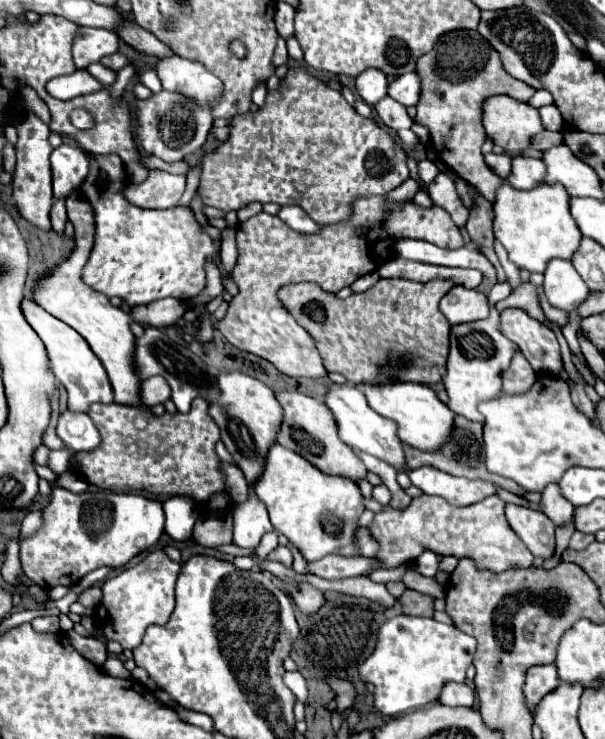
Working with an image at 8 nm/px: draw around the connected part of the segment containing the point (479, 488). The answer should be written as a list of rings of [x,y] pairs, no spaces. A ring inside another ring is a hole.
[[[421,466],[409,472],[413,486],[429,496],[441,496],[453,506],[469,506],[487,496],[493,496],[497,488],[485,480],[469,480],[457,478],[451,474],[443,474],[431,466]]]

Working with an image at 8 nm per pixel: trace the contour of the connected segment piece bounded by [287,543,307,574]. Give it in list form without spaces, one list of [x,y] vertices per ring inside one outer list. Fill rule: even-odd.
[[[291,543],[287,545],[293,553],[294,562],[293,562],[293,569],[295,572],[299,574],[307,573],[307,562],[299,552],[299,550],[294,547]]]

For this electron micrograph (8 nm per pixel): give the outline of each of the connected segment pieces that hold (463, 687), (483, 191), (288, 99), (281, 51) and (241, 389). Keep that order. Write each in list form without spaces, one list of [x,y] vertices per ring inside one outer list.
[[[449,682],[443,686],[439,702],[445,706],[473,706],[475,692],[467,684]]]
[[[453,30],[443,34],[433,50],[417,60],[415,72],[421,78],[415,122],[429,130],[437,158],[473,186],[477,194],[493,202],[495,190],[503,180],[485,164],[481,154],[481,146],[487,140],[481,122],[481,106],[491,94],[507,94],[519,102],[527,102],[535,90],[505,72],[499,52],[477,30]]]
[[[295,64],[295,66],[289,66],[289,72],[287,76],[279,82],[279,90],[275,92],[267,92],[265,96],[265,104],[257,110],[257,112],[249,112],[249,114],[243,114],[243,116],[235,116],[231,122],[229,122],[229,138],[217,148],[217,150],[211,150],[211,152],[205,152],[201,162],[197,164],[201,168],[201,176],[199,176],[199,186],[197,186],[197,194],[201,196],[203,204],[205,206],[213,206],[213,208],[219,208],[223,212],[231,212],[231,210],[239,210],[251,202],[261,202],[261,204],[267,204],[267,202],[275,202],[279,206],[285,206],[285,204],[297,204],[301,206],[311,220],[315,220],[317,224],[321,226],[327,226],[331,222],[341,222],[345,218],[351,216],[351,202],[355,196],[385,196],[387,192],[391,192],[393,188],[397,188],[403,180],[409,178],[409,170],[407,170],[407,164],[405,164],[405,152],[395,146],[391,134],[387,130],[383,130],[381,126],[377,126],[375,120],[367,120],[363,116],[359,116],[349,104],[347,100],[333,88],[329,88],[325,82],[317,80],[315,76],[311,76],[307,72],[305,66],[301,64]]]
[[[279,36],[279,40],[277,40],[277,48],[275,48],[275,56],[273,56],[273,66],[281,66],[283,64],[288,63],[288,51],[285,48],[285,40]]]
[[[221,372],[217,376],[219,398],[209,404],[211,418],[221,430],[221,440],[227,450],[235,456],[235,462],[243,470],[249,484],[253,484],[265,466],[265,456],[269,446],[275,442],[279,424],[283,420],[283,410],[275,400],[273,392],[259,380],[243,372]]]

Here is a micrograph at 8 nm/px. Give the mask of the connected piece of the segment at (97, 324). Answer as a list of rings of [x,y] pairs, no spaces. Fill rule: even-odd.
[[[71,192],[67,196],[67,216],[75,226],[75,248],[69,254],[69,258],[65,258],[61,264],[51,268],[43,278],[39,278],[33,284],[33,300],[43,310],[59,318],[61,322],[69,324],[73,330],[77,330],[87,340],[93,354],[97,354],[97,358],[101,360],[109,376],[117,404],[145,408],[143,404],[139,404],[139,382],[141,380],[139,380],[139,374],[133,370],[133,360],[131,360],[131,354],[135,350],[135,336],[129,330],[129,320],[127,320],[129,314],[125,314],[121,308],[111,306],[105,294],[95,292],[81,280],[81,270],[89,258],[93,238],[95,238],[93,236],[95,220],[93,220],[89,202],[81,194]]]

